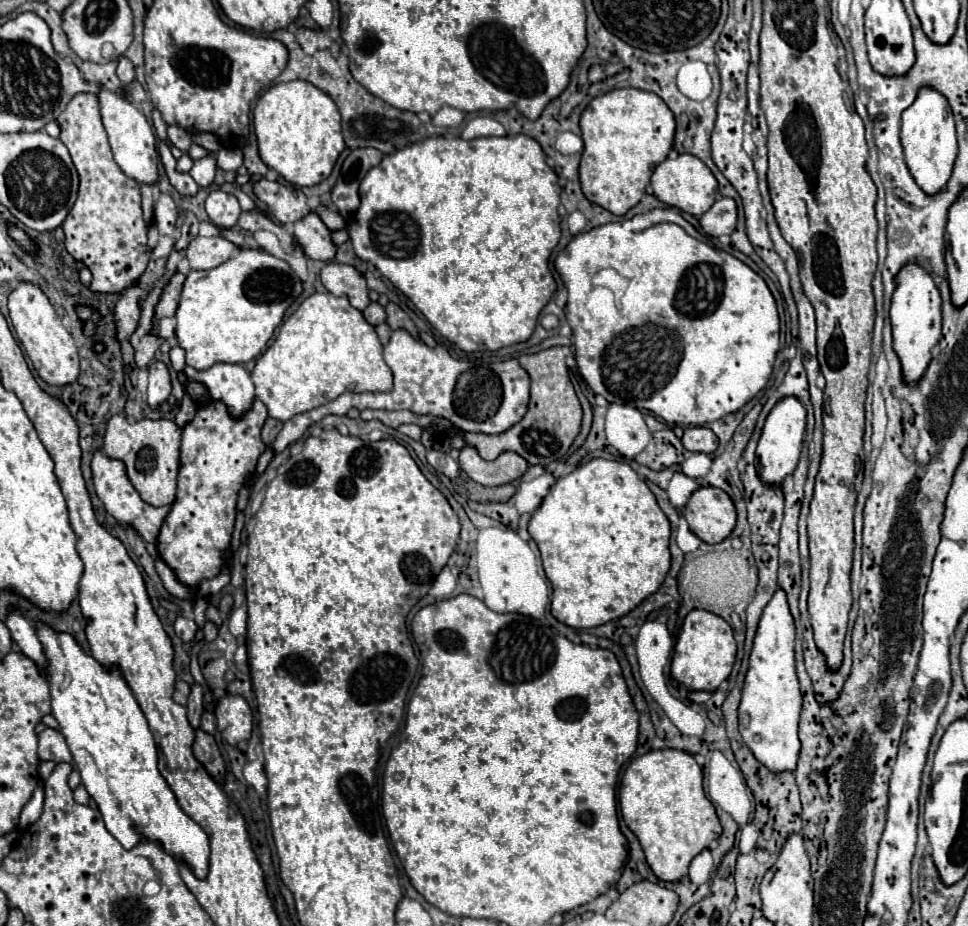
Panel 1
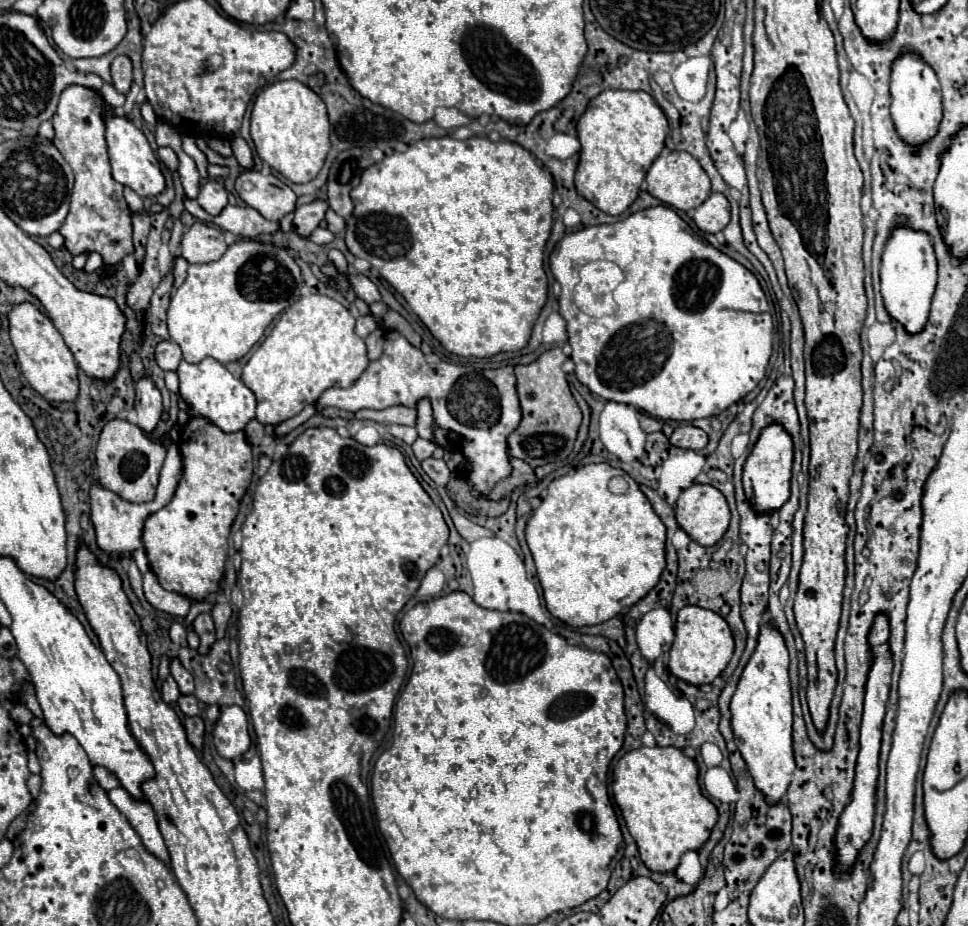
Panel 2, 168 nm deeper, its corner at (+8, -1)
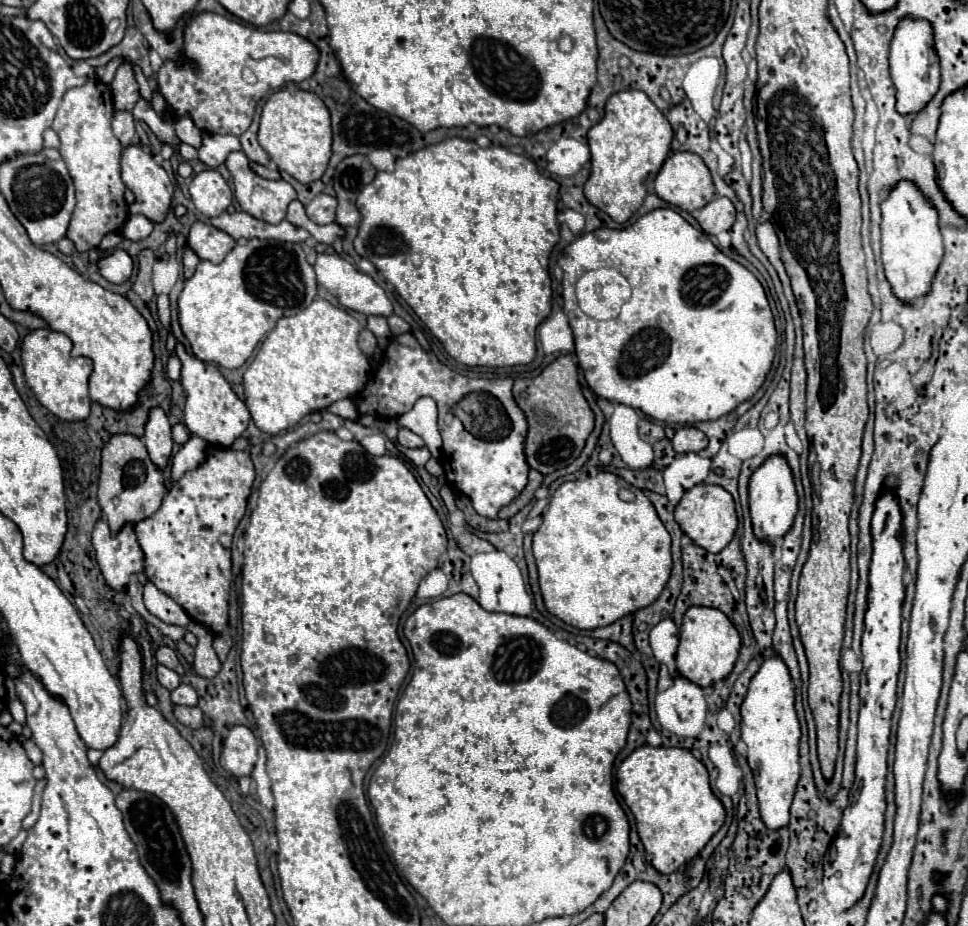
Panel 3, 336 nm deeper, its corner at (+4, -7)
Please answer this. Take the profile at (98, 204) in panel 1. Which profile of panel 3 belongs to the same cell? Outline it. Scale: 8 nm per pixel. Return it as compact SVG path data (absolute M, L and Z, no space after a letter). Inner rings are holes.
M90 70L88 82L80 88L70 88L62 104L54 116L52 130L60 138L60 154L68 166L68 172L76 186L76 208L68 226L66 236L74 242L78 252L88 252L96 248L104 234L120 232L124 222L128 220L128 204L124 200L124 182L120 180L120 158L122 158L122 144L112 134L112 92L110 88L100 82Z

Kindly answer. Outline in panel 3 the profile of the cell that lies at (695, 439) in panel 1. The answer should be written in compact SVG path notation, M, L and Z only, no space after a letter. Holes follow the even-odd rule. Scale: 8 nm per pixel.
M684 426L684 428L676 430L676 434L672 438L672 448L678 454L700 452L700 450L706 448L706 444L708 444L708 438L694 426Z

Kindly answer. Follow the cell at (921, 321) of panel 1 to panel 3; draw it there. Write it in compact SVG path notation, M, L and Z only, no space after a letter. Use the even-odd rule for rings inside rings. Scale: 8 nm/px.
M900 180L888 188L888 196L880 204L882 210L882 262L888 282L894 294L912 302L916 296L924 296L930 290L932 278L942 260L942 234L938 228L938 212L934 204L912 184L912 180Z

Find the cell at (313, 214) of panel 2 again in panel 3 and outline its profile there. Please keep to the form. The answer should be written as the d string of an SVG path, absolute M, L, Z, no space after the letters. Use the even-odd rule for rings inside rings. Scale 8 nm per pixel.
M318 194L308 206L306 214L312 222L316 224L330 224L334 222L334 212L336 212L336 198L328 194Z

